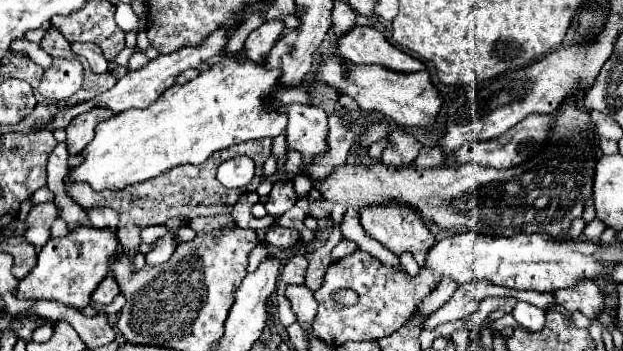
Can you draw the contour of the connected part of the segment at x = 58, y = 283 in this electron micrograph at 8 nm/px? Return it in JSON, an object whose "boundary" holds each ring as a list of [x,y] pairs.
{"boundary":[[[76,228],[64,238],[50,238],[38,254],[34,270],[20,280],[16,298],[20,300],[56,300],[72,308],[84,308],[90,304],[90,296],[96,286],[106,278],[112,256],[116,254],[116,234],[108,228]]]}

